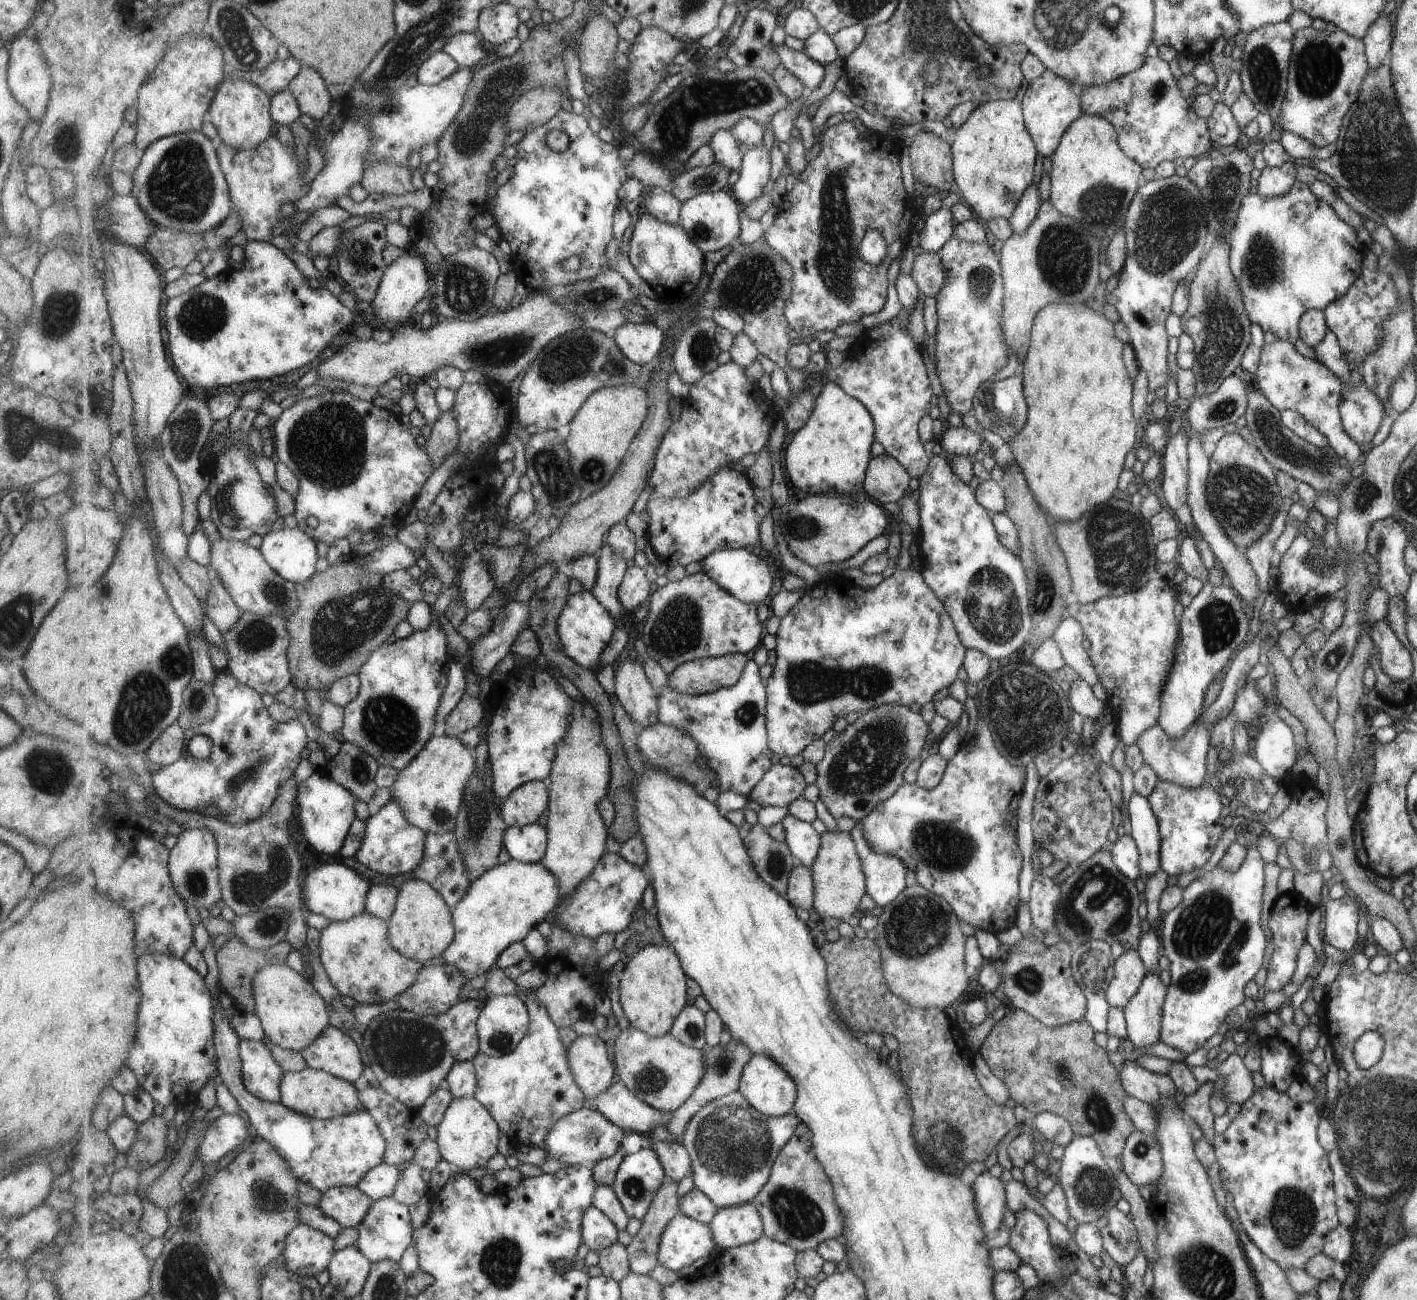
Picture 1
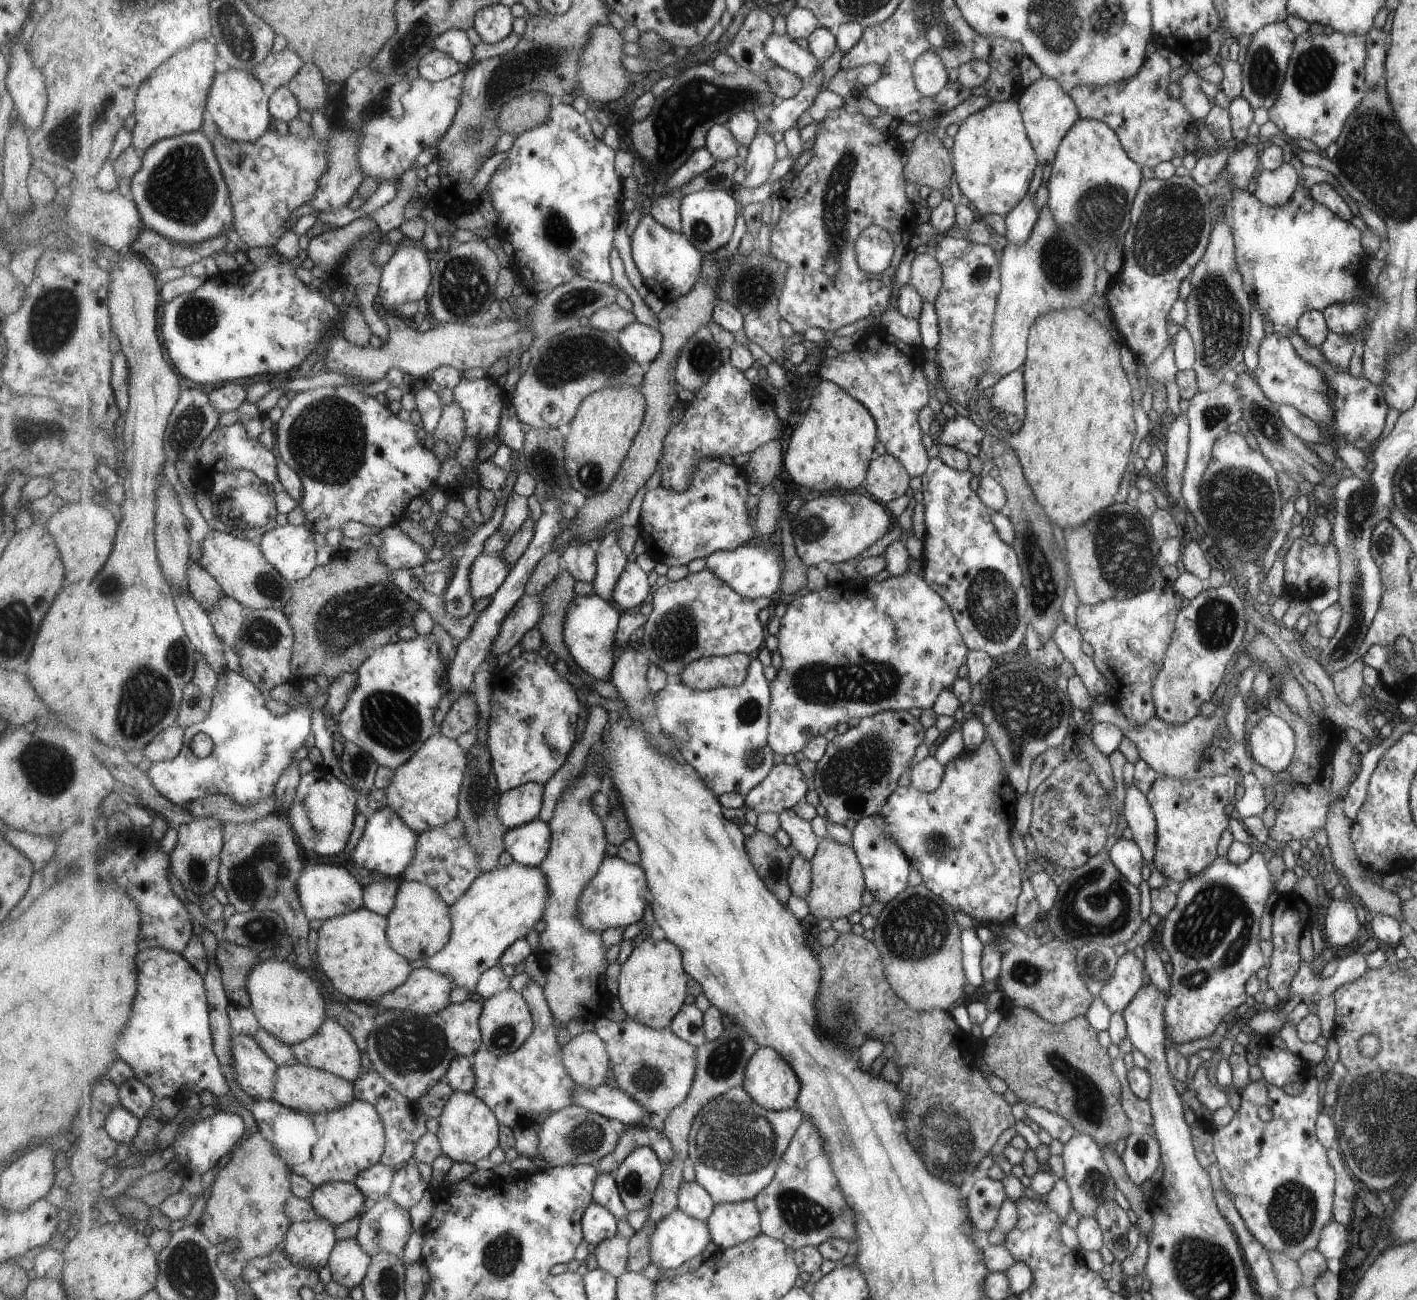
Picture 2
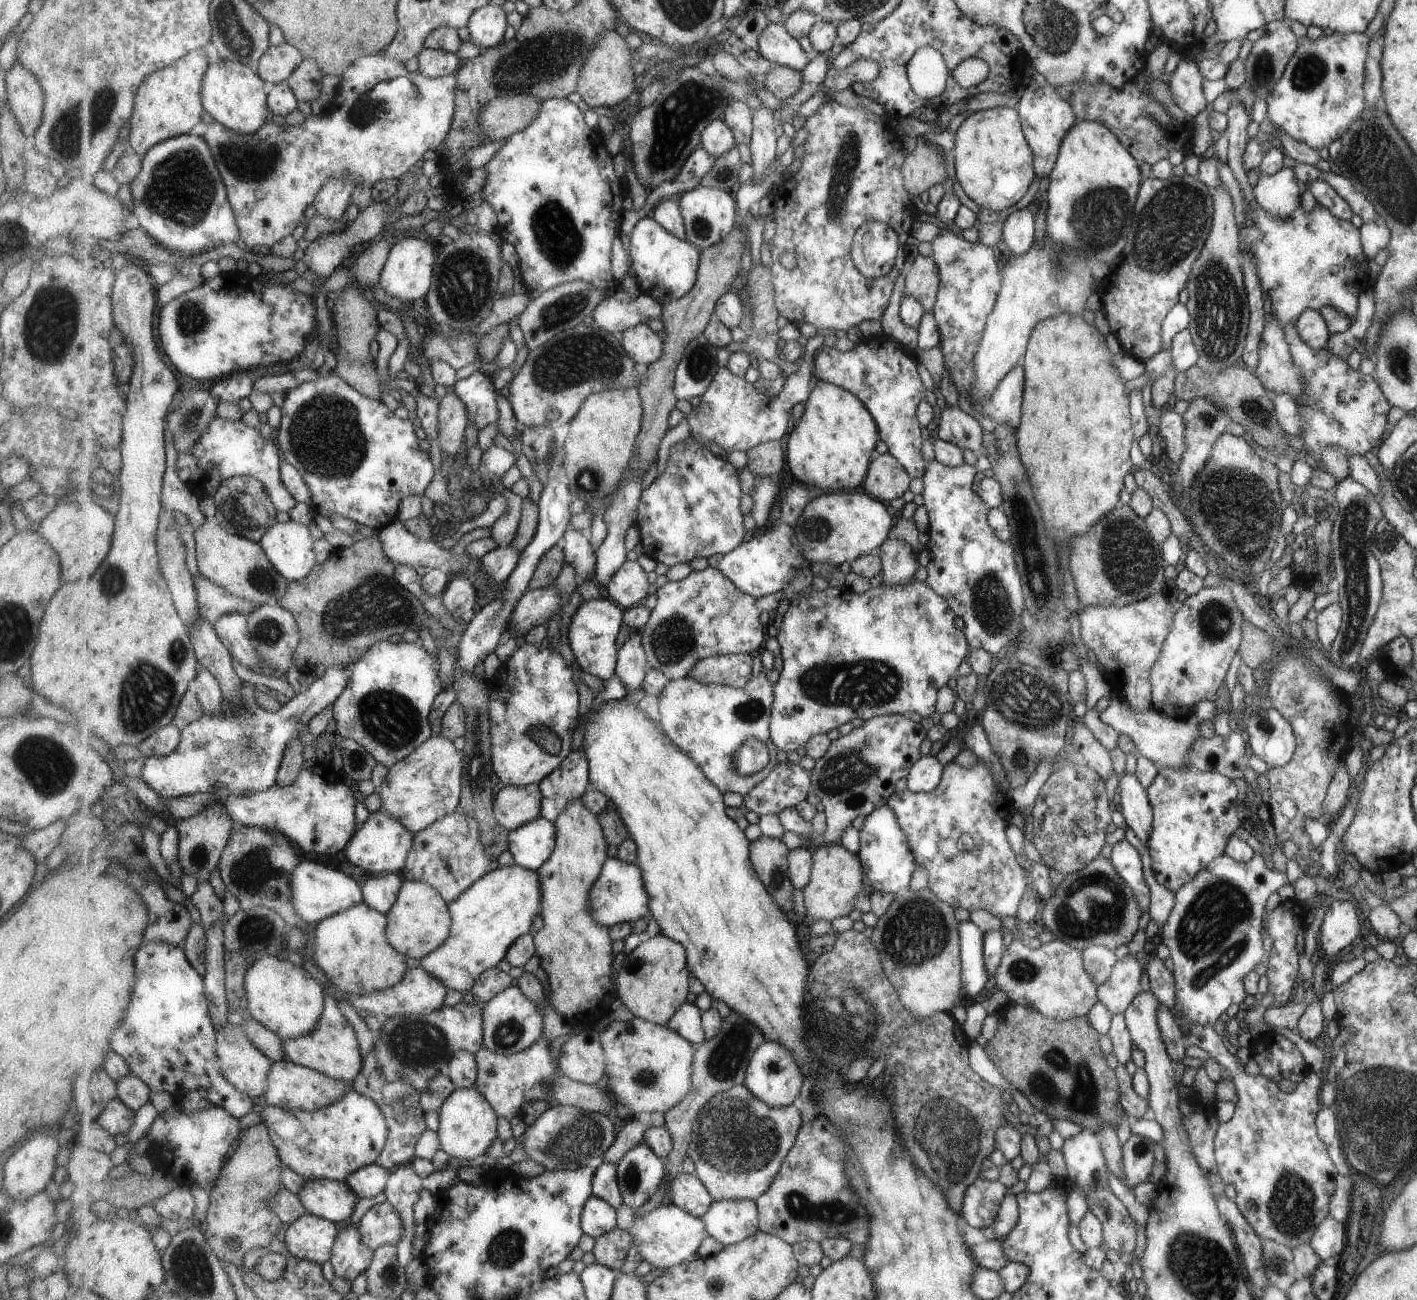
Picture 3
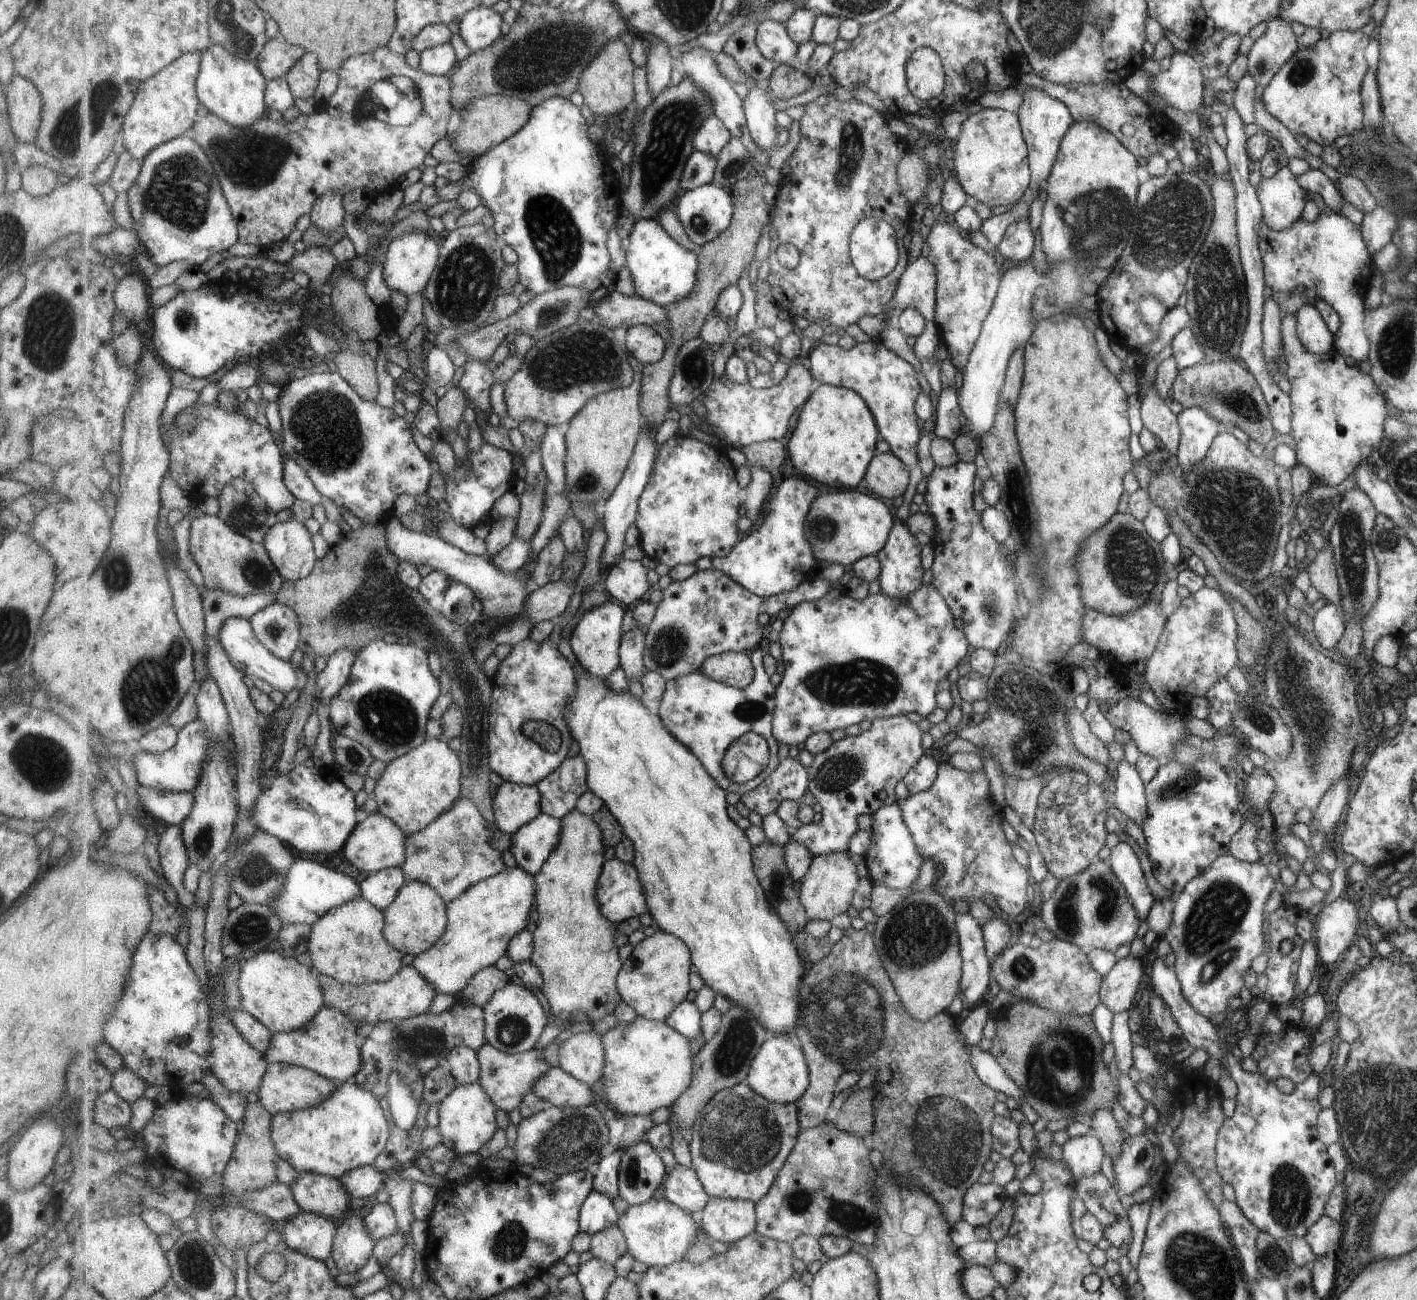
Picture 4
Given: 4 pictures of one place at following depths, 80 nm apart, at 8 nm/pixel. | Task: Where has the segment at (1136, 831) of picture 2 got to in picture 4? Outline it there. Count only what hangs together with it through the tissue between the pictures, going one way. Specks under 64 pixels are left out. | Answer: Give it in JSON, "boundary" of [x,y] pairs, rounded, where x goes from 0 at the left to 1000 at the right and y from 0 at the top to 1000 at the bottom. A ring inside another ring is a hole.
{"boundary":[[[794,585],[789,586],[788,595],[783,602],[784,618],[805,637],[809,628],[807,603],[801,590]]]}

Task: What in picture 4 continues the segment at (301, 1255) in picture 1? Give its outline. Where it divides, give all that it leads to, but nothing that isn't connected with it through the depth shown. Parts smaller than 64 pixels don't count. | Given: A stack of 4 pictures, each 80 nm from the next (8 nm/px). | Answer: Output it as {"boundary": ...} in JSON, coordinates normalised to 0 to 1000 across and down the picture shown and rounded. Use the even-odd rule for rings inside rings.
{"boundary":[[[213,932],[207,938],[198,942],[201,955],[210,963],[231,969],[235,967],[238,942],[229,935]]]}

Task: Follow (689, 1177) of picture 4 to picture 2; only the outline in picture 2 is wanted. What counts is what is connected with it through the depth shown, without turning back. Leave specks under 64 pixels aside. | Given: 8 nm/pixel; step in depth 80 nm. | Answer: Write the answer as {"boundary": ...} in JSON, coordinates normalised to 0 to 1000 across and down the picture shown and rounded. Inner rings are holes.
{"boundary":[[[483,908],[480,914],[478,929],[483,934],[499,940],[505,927],[502,918],[493,911],[493,908],[485,910]]]}

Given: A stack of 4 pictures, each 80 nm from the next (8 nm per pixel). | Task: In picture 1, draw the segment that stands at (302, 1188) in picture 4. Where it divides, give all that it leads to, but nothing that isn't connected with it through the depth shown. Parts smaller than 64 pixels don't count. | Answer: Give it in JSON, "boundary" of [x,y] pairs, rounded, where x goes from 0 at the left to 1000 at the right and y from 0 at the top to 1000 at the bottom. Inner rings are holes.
{"boundary":[[[239,912],[234,913],[228,918],[226,925],[227,932],[243,945],[253,945],[264,925],[264,923],[253,913]]]}

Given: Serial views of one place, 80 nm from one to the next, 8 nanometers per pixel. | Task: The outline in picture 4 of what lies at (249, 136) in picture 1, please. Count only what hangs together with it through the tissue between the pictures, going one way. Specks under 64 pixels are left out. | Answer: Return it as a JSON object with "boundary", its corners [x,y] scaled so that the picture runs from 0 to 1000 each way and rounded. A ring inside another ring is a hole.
{"boundary":[[[149,35],[143,39],[142,55],[139,61],[141,78],[147,85],[169,98],[177,98],[189,86],[189,62],[179,47],[170,45],[158,35]]]}

